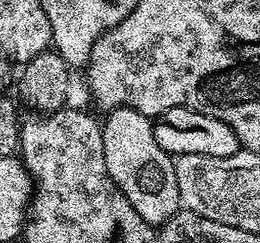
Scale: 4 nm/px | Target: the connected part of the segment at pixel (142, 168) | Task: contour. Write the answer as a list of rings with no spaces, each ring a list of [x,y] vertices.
[[[116,107],[102,123],[104,141],[104,165],[112,181],[128,197],[132,209],[151,225],[161,225],[180,210],[182,198],[176,185],[174,159],[160,145],[156,145],[156,133],[151,116],[131,107]]]

